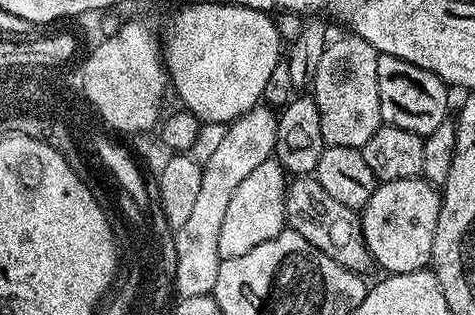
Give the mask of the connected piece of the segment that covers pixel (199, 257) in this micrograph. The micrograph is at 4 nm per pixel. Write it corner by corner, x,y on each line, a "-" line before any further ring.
269,106
251,108
239,116
227,127
220,146
212,158
202,165
200,191
192,209
192,214
173,233
176,246
175,281
179,283
181,293
188,298
208,296
216,286
216,274
222,265
220,246
220,225
224,222
224,213
236,194
236,186
260,166
260,162
274,156
276,130
278,129
278,112

